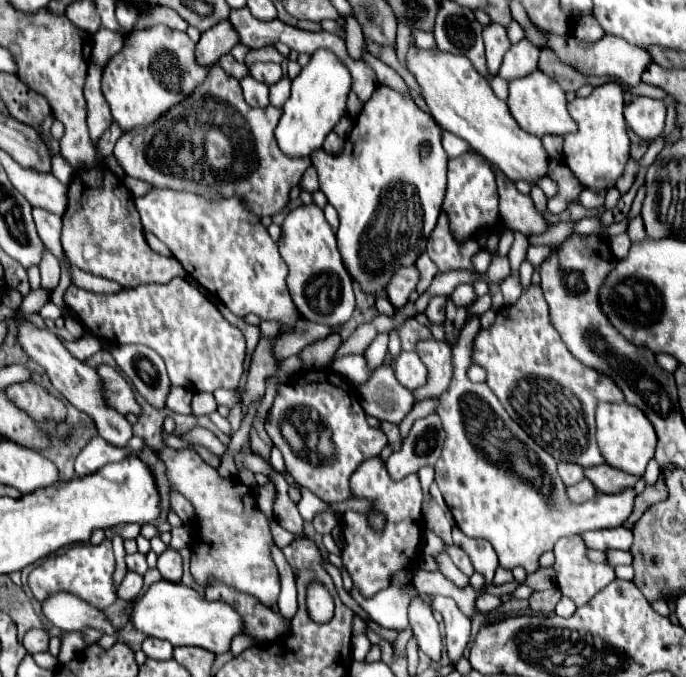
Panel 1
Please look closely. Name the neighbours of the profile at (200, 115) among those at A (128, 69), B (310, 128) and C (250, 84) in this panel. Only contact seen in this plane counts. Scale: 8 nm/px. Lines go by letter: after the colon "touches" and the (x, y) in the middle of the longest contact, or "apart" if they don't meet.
A: touches (171, 106)
B: touches (277, 141)
C: touches (245, 99)

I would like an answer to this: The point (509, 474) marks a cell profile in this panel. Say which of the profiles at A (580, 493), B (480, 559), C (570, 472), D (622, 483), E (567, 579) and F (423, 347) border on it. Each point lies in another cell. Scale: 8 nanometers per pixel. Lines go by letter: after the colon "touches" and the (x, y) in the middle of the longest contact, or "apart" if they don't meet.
A: touches (577, 503)
B: touches (480, 539)
C: touches (560, 477)
D: touches (614, 492)
E: touches (563, 536)
F: touches (451, 372)

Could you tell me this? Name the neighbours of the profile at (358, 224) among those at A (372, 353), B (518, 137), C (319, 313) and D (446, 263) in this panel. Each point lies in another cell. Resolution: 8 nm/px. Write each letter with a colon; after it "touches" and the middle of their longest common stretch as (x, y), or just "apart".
A: apart
B: touches (435, 122)
C: touches (341, 257)
D: touches (431, 231)

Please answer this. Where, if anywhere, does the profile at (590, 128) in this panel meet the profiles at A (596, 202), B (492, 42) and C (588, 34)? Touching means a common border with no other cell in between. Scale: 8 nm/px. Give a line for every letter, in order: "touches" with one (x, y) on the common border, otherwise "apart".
A: touches (595, 191)
B: apart
C: apart

